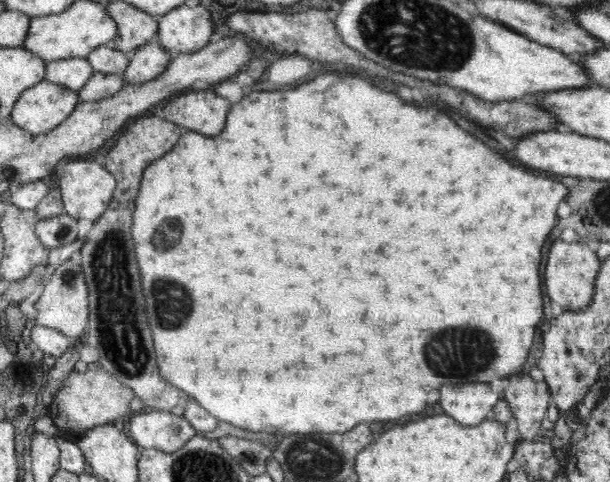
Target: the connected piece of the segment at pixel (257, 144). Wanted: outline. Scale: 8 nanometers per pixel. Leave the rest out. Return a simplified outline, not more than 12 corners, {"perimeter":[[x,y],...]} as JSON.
{"perimeter":[[325,74],[142,174],[156,363],[349,432],[521,372],[567,186]]}

